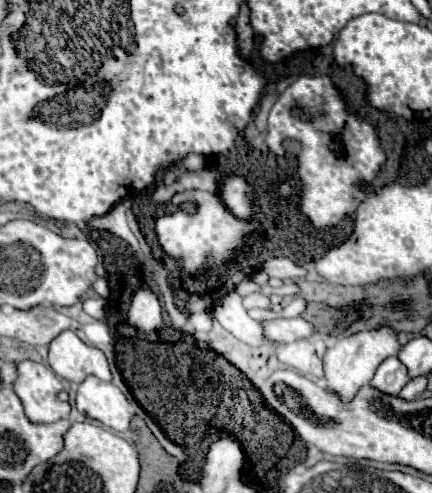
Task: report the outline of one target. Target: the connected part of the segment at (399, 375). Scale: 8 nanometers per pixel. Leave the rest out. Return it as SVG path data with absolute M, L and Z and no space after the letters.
M390 356L388 360L384 360L384 362L378 366L378 370L376 370L376 374L374 374L374 378L372 378L370 384L372 384L374 388L382 390L382 392L398 394L398 392L406 386L408 380L410 380L408 368L400 362L398 356Z

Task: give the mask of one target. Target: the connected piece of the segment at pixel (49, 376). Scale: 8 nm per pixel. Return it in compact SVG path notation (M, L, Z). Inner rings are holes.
M30 360L18 364L16 392L32 422L52 422L70 414L70 404L56 400L60 390L60 378L50 368Z

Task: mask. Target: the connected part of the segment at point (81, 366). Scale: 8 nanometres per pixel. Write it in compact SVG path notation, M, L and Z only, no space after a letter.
M72 330L60 332L50 342L48 362L58 376L70 382L82 382L90 374L104 382L110 382L112 378L104 352L84 344Z

